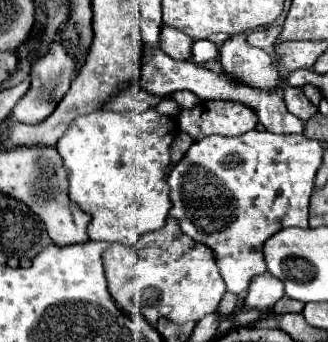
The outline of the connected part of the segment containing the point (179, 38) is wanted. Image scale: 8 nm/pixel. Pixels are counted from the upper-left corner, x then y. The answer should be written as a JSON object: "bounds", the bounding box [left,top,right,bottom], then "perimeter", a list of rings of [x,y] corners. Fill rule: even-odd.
{"bounds":[161,27,193,61],"perimeter":[[[171,27],[161,29],[161,51],[167,53],[171,59],[177,61],[191,59],[191,47],[193,47],[193,39],[189,35]]]}

